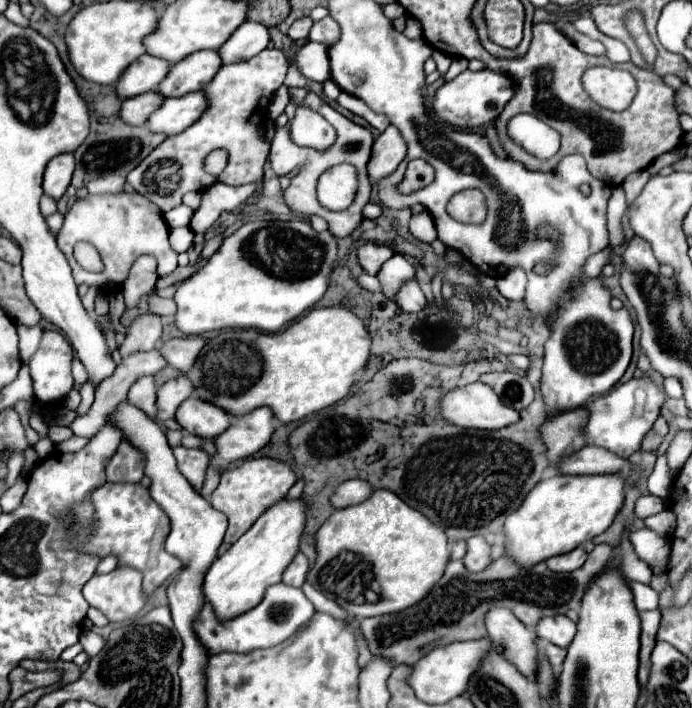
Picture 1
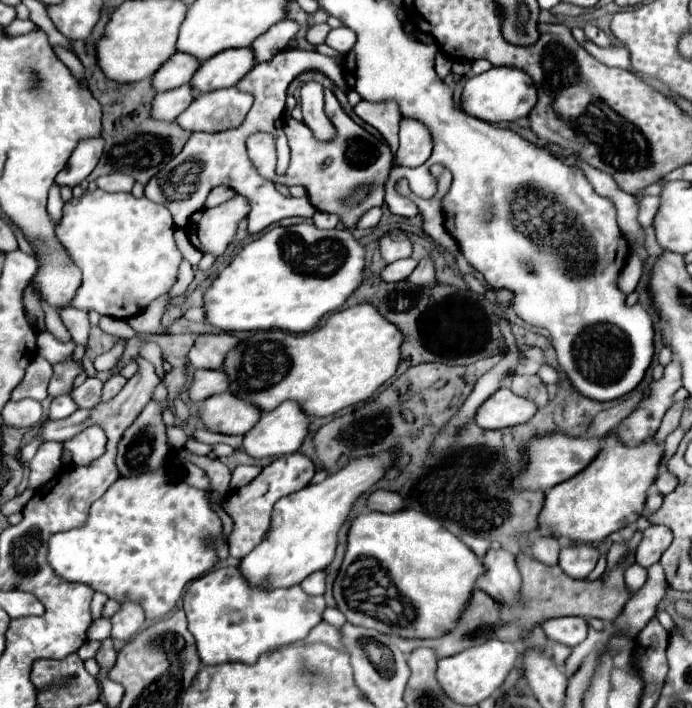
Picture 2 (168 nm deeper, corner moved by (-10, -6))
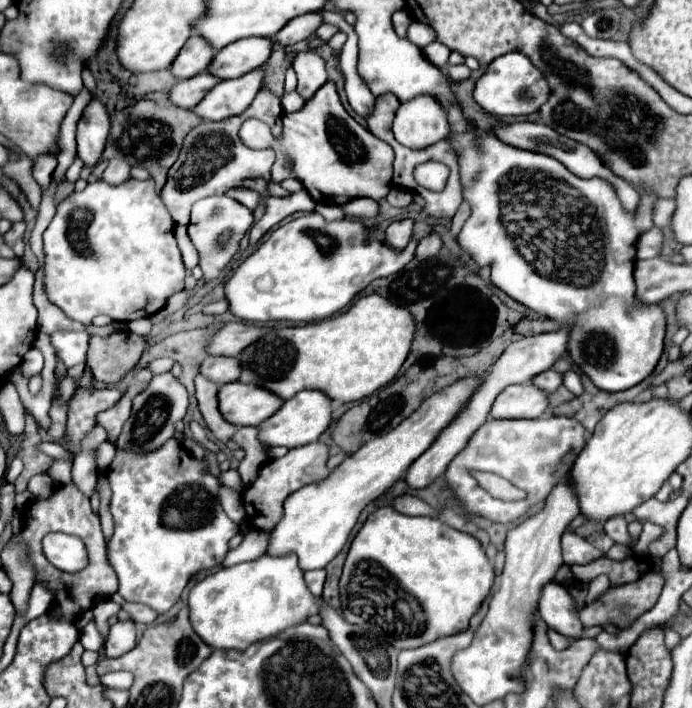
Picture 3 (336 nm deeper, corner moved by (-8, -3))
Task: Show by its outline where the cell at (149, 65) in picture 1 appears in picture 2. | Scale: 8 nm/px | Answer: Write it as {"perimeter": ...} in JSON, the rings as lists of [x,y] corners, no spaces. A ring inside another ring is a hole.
{"perimeter":[[[176,52],[152,76],[152,84],[154,84],[156,92],[166,92],[166,90],[184,86],[184,84],[188,84],[192,80],[192,76],[198,70],[198,66],[200,66],[200,60],[198,58],[192,58],[192,54]]]}

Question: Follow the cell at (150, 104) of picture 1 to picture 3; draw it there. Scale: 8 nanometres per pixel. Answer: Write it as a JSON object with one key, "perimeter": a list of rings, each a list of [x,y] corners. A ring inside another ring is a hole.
{"perimeter":[[[208,73],[190,77],[186,81],[178,81],[172,89],[170,89],[170,101],[176,107],[182,109],[192,109],[204,95],[206,91],[210,91],[210,87],[214,87],[214,83],[218,83],[220,79],[210,77]]]}

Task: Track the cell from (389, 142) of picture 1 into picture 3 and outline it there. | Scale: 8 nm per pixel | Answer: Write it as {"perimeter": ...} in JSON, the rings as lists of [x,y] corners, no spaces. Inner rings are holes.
{"perimeter":[[[418,95],[396,111],[394,137],[410,149],[426,149],[448,137],[448,119],[442,105],[430,95]]]}

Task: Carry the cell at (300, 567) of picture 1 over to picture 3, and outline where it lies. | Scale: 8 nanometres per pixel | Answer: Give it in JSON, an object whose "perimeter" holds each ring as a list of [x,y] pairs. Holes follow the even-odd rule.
{"perimeter":[[[318,569],[318,571],[306,571],[304,573],[306,585],[310,587],[310,591],[314,591],[314,595],[322,595],[322,587],[324,587],[324,579],[326,579],[326,571]]]}

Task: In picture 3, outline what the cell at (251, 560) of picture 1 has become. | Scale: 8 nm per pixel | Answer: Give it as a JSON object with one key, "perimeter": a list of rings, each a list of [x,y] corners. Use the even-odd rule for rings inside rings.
{"perimeter":[[[462,379],[454,385],[434,393],[426,399],[418,411],[404,419],[394,431],[378,435],[376,439],[364,443],[356,453],[348,455],[340,467],[336,467],[326,479],[304,485],[294,491],[284,501],[284,515],[278,525],[270,531],[270,543],[266,555],[284,557],[296,553],[300,559],[302,571],[324,569],[344,547],[352,527],[356,525],[362,509],[386,493],[398,479],[404,477],[406,469],[432,445],[438,433],[458,415],[466,405],[472,391],[476,389],[478,379]]]}

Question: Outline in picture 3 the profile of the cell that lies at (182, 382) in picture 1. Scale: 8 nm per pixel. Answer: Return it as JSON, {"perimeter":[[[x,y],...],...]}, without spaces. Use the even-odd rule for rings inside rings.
{"perimeter":[[[206,357],[204,363],[200,365],[200,375],[206,379],[224,385],[230,381],[236,381],[240,371],[238,371],[238,359],[234,357]]]}

